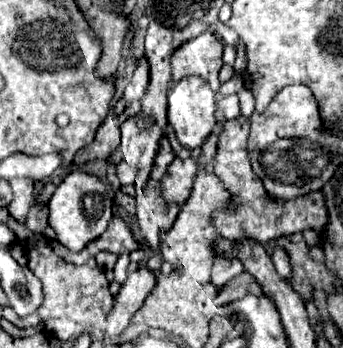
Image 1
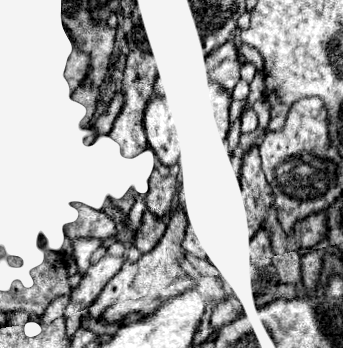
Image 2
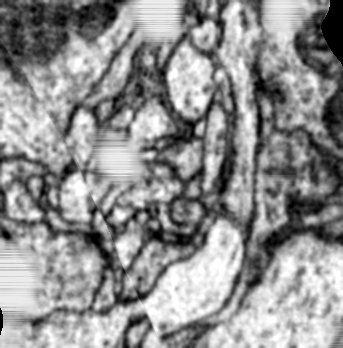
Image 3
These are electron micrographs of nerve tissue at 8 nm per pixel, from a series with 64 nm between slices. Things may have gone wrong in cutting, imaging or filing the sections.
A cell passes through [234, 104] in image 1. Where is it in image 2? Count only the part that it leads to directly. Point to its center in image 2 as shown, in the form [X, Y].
[249, 121]

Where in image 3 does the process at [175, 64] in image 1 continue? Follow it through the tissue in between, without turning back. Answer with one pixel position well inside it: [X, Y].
[205, 36]

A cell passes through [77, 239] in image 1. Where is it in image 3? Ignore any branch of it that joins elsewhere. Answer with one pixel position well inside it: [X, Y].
[80, 191]

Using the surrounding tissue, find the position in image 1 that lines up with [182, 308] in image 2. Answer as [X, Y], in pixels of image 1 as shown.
[185, 324]

